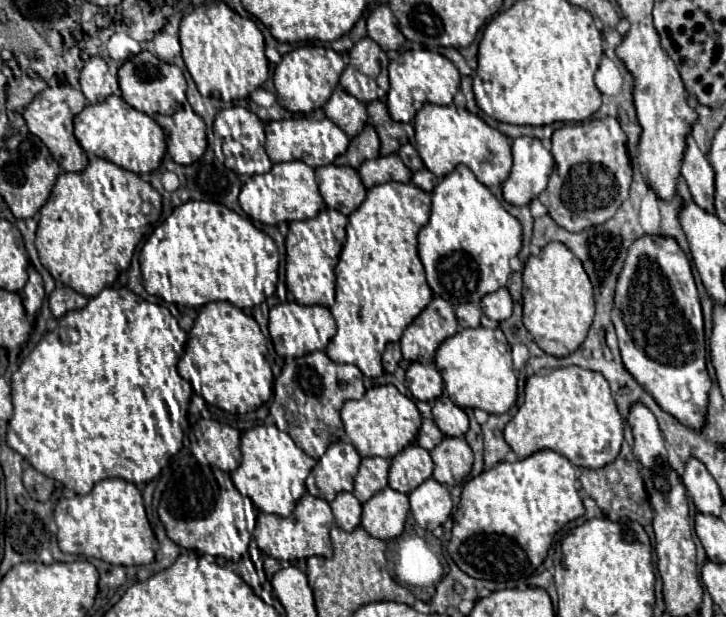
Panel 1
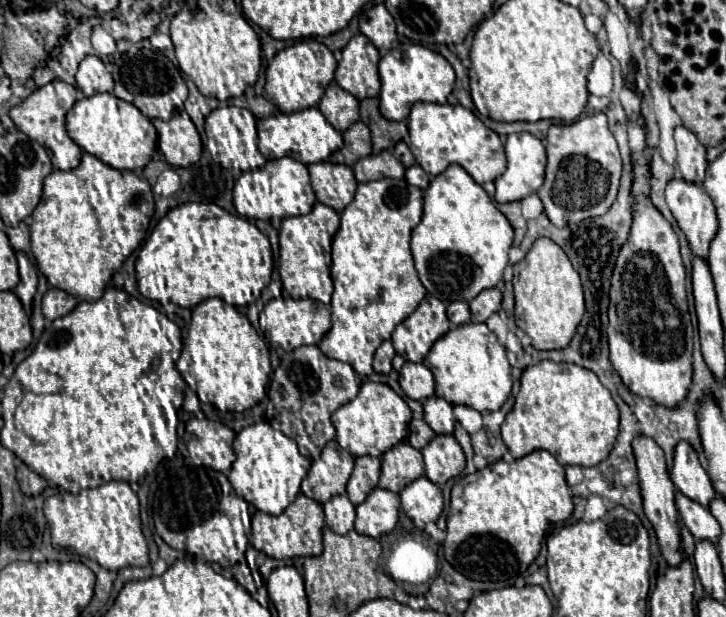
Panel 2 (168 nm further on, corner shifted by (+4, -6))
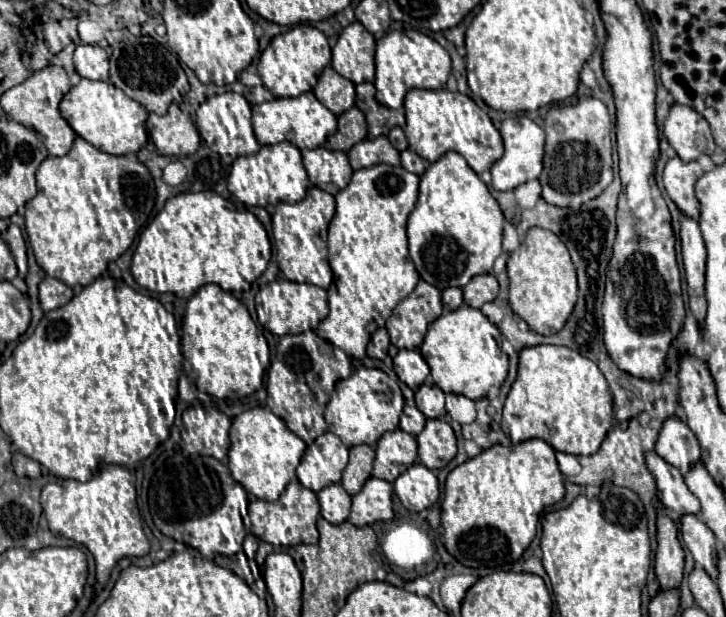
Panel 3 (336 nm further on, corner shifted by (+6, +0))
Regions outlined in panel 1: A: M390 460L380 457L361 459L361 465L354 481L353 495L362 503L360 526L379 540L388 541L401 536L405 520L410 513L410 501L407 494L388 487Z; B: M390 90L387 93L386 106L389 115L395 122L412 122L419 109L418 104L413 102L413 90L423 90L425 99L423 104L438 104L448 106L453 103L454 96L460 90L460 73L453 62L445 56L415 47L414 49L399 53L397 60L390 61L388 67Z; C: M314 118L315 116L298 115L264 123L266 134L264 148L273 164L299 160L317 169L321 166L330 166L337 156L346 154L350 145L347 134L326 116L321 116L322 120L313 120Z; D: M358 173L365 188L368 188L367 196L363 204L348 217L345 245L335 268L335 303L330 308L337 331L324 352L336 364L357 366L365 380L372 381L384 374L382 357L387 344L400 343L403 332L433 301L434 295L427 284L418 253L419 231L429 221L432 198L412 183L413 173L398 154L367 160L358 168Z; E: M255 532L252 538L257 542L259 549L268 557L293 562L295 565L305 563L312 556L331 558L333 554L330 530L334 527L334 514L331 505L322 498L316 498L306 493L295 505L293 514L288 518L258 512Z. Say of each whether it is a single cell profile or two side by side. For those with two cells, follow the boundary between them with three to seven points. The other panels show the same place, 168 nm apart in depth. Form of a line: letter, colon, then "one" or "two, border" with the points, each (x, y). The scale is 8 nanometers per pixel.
A: two, border (387, 488), (381, 489), (362, 503)
B: one
C: one
D: two, border (411, 183), (386, 181), (373, 185), (368, 189)
E: one

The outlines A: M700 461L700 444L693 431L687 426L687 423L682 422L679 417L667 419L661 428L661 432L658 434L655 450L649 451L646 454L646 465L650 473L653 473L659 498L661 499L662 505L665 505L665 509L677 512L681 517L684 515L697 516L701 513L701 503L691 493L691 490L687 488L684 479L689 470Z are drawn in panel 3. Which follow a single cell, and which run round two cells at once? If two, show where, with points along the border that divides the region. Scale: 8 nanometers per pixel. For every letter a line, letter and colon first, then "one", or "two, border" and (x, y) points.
A: two, border (654, 451), (670, 463), (683, 477)

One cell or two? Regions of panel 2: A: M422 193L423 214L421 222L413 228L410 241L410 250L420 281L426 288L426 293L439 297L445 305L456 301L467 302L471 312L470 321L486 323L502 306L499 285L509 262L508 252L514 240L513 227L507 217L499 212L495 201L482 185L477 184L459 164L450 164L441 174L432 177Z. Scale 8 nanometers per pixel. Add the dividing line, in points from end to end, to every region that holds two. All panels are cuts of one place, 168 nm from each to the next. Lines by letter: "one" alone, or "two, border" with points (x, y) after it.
A: two, border (498, 287), (494, 286), (483, 289), (468, 303)

